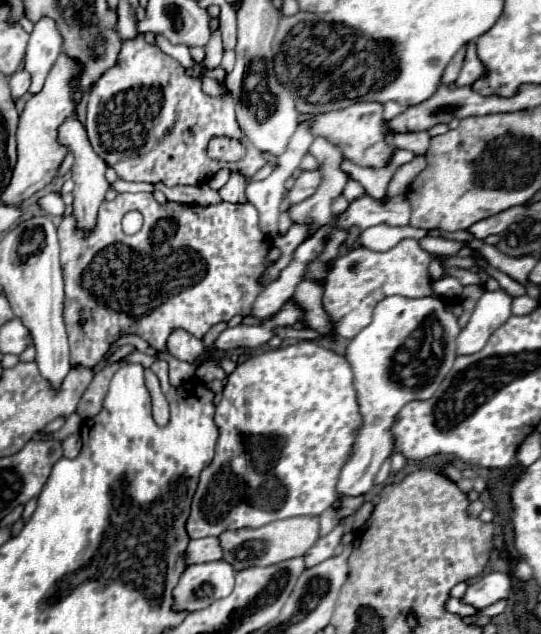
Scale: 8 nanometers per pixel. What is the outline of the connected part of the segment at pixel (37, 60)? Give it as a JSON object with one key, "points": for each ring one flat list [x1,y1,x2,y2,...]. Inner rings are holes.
{"points":[[41,17,31,31,31,39,25,53,23,69,29,71,33,79,29,93,41,91,47,73,51,71,57,55,61,53,61,45,63,45,63,37,59,37,59,29,55,21,51,21,51,17]]}

